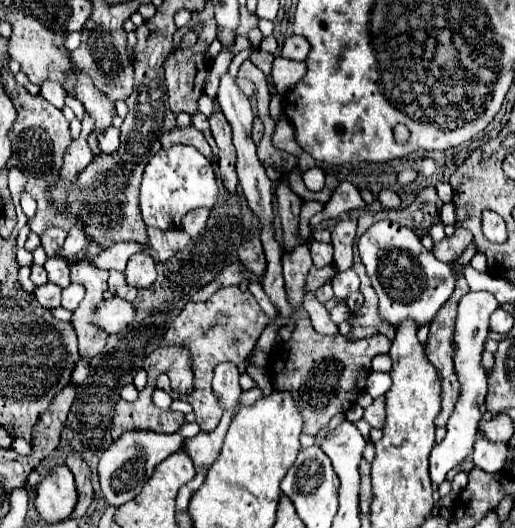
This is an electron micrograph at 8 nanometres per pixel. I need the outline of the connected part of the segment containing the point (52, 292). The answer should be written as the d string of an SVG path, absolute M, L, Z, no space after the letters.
M47 283L47 285L37 287L33 295L47 309L53 309L53 307L59 307L61 305L61 287L57 287L53 283Z

